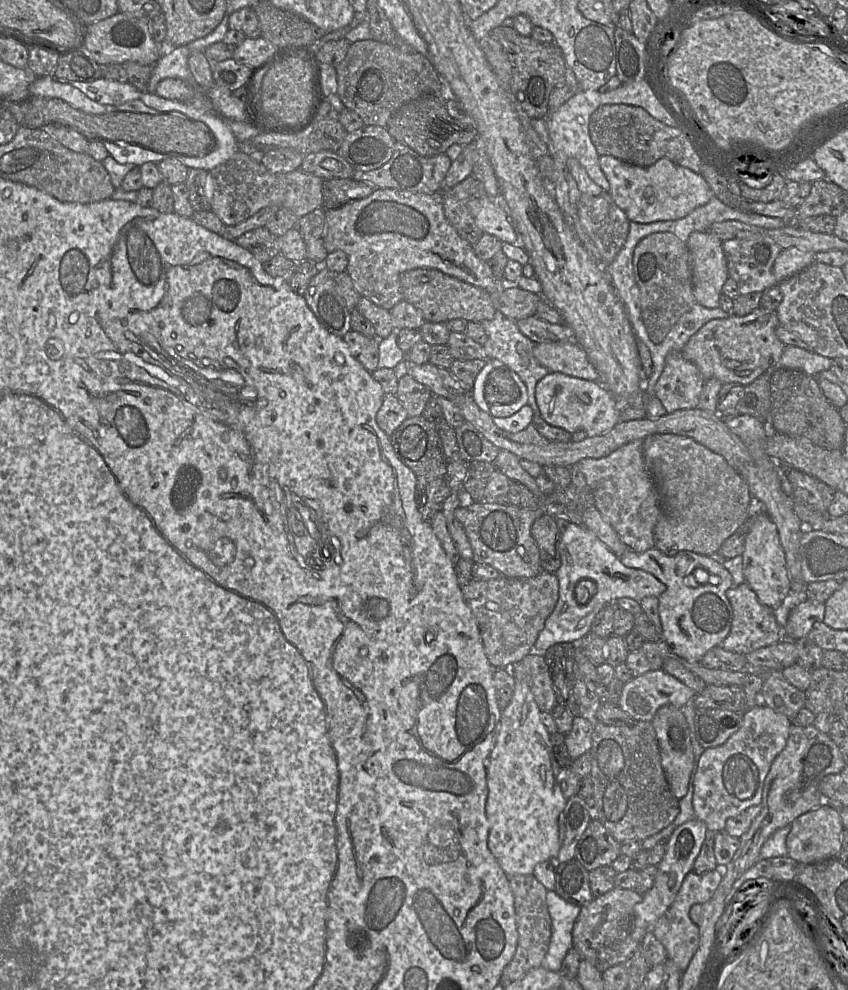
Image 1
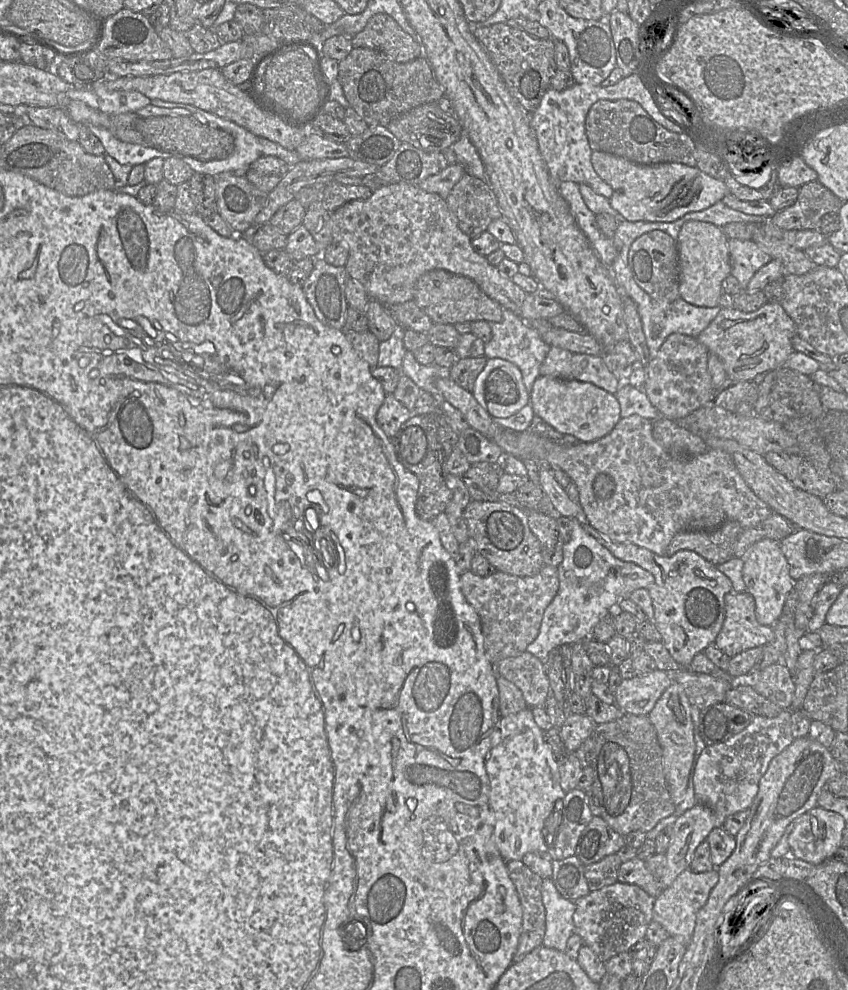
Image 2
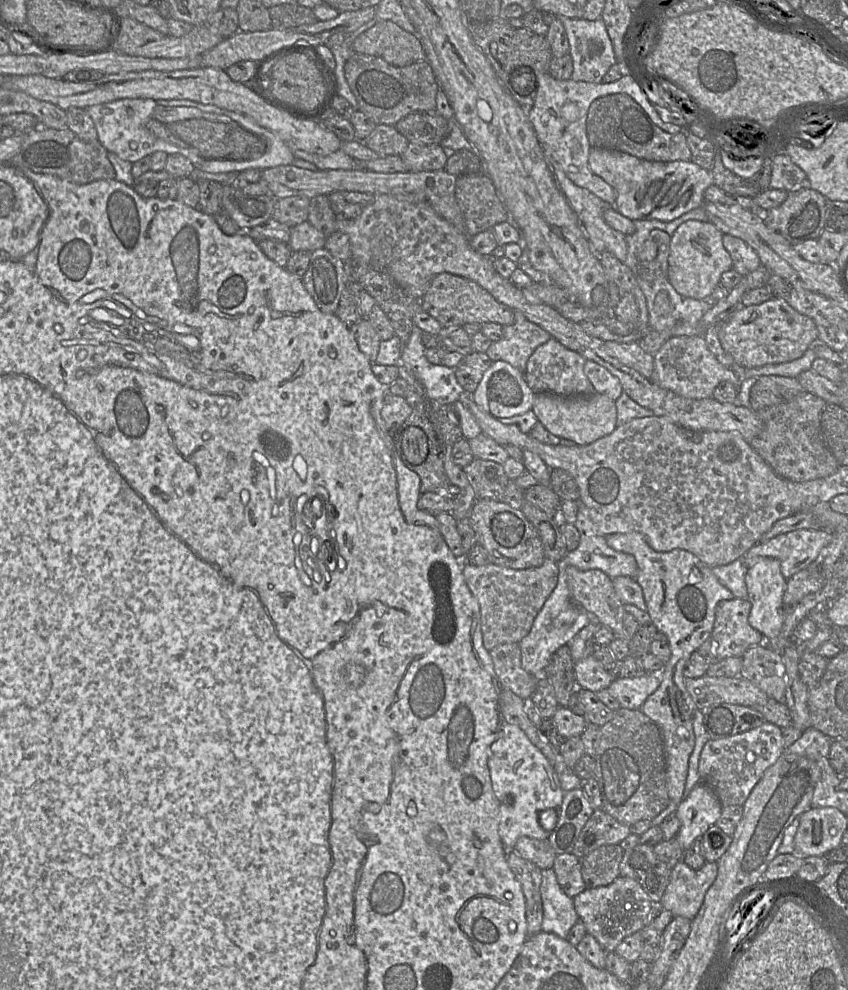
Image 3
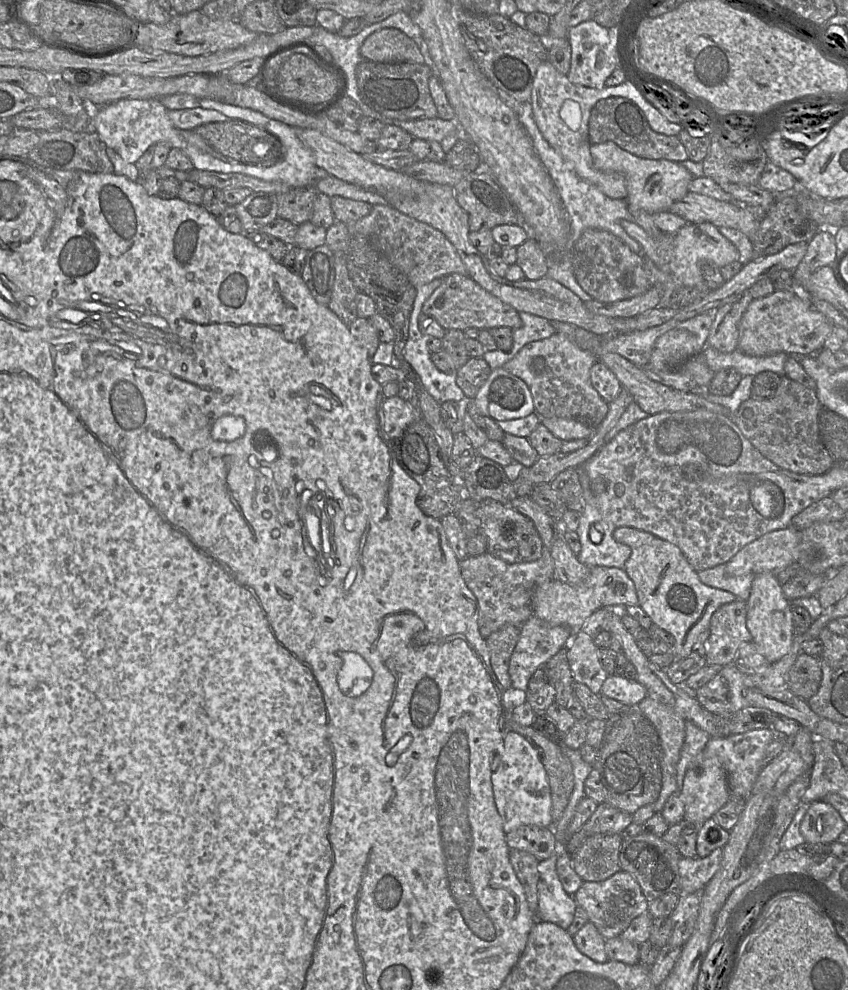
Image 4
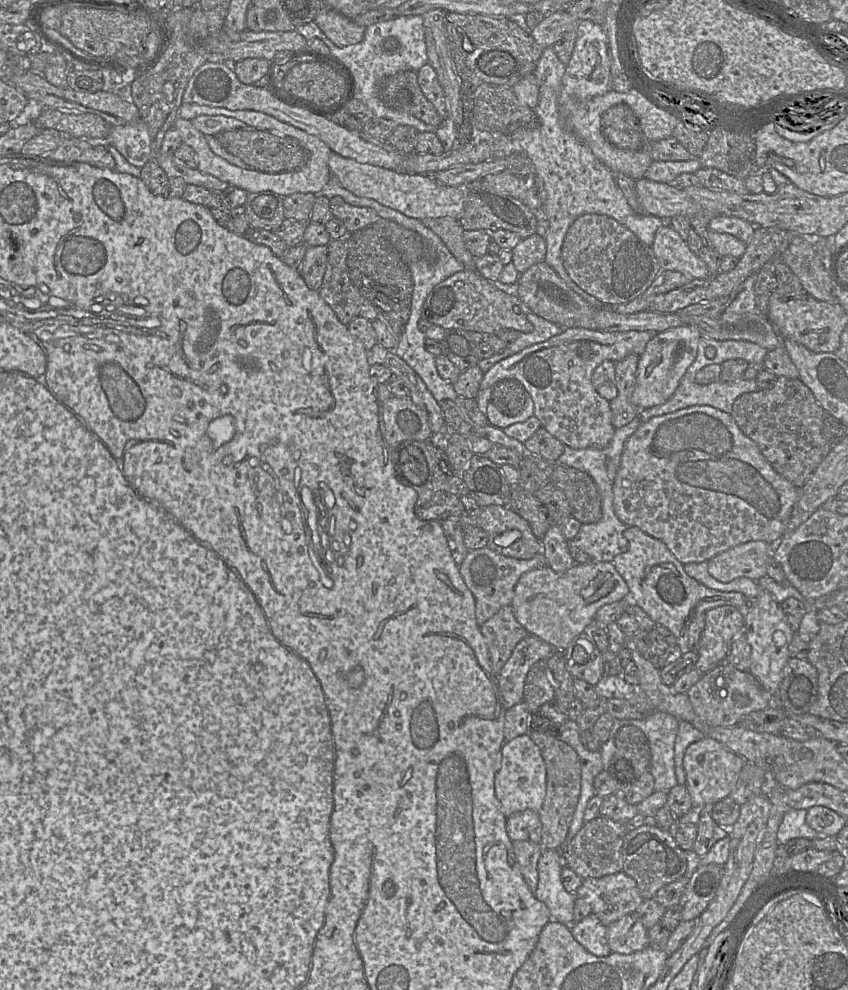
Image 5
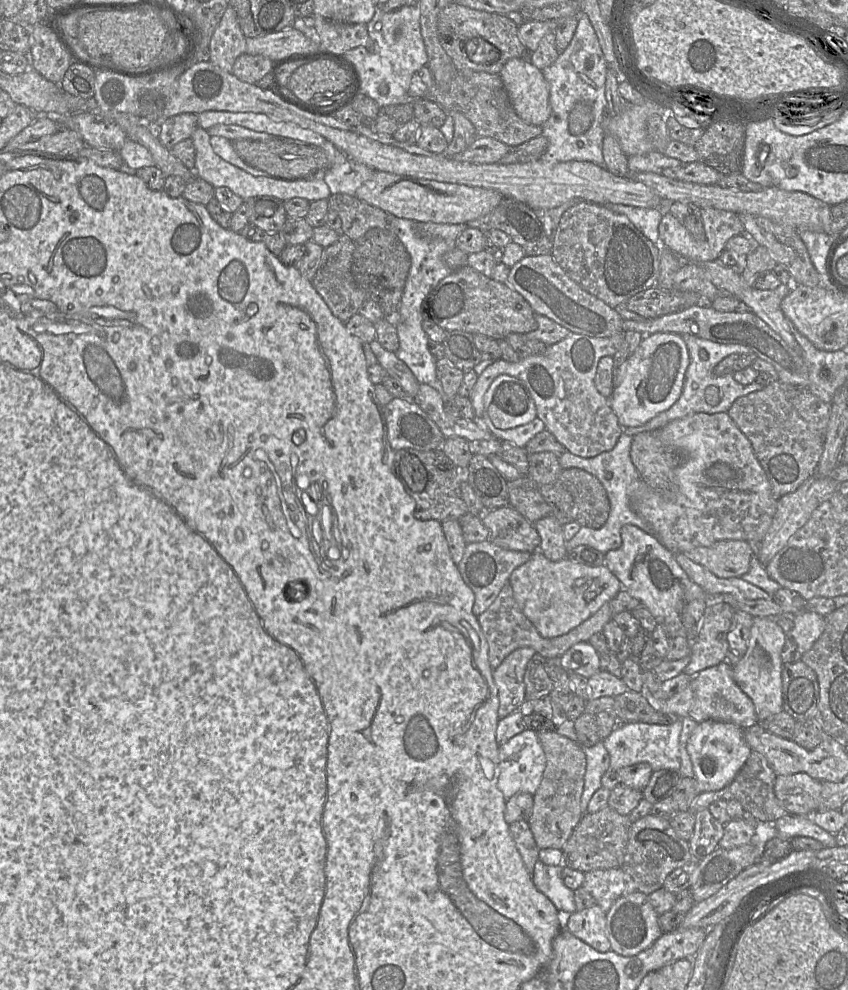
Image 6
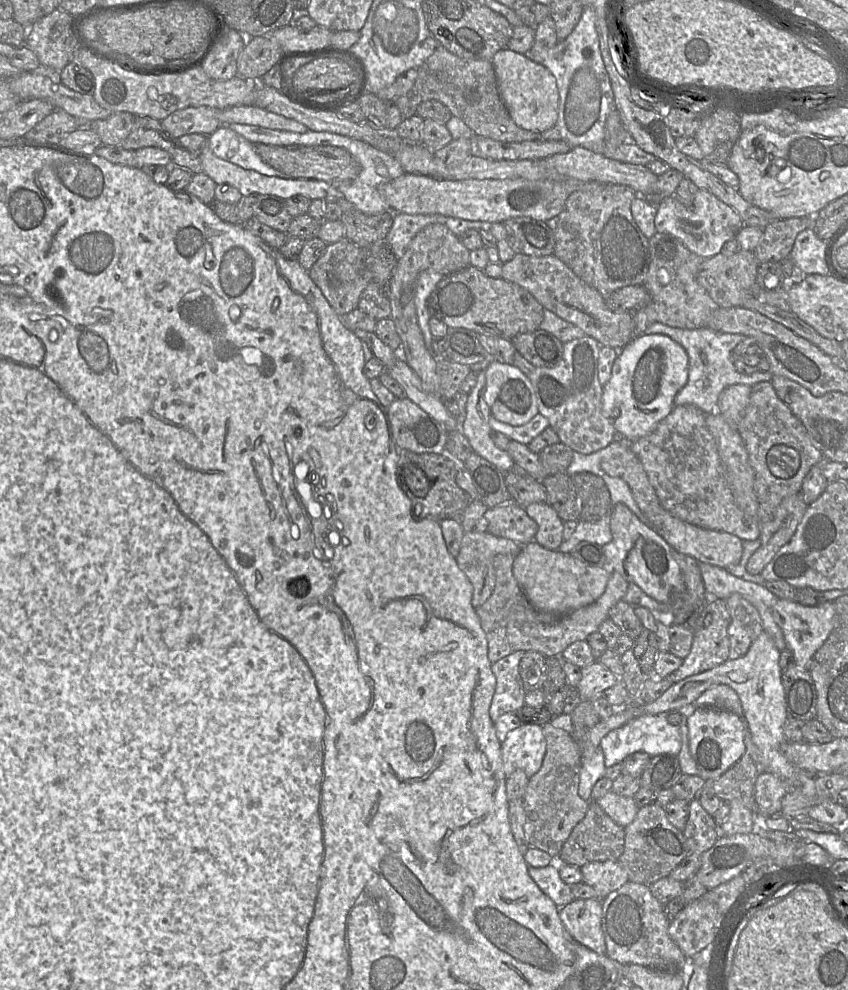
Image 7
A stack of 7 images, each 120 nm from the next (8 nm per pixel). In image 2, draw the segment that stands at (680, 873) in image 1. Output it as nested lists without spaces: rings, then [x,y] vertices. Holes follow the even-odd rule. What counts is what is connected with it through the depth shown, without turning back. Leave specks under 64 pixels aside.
[[[699,803],[677,818],[665,853],[664,874],[659,879],[662,889],[671,886],[681,872],[689,869],[696,848],[714,828],[715,815],[708,807]]]

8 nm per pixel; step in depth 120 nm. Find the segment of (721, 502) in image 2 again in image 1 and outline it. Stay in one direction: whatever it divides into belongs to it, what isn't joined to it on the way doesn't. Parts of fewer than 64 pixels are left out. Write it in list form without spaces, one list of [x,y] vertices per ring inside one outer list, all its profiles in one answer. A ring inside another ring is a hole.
[[[643,440],[624,444],[601,458],[584,458],[577,463],[591,488],[595,507],[630,550],[645,552],[654,548],[653,530],[662,516],[660,495],[643,456]]]

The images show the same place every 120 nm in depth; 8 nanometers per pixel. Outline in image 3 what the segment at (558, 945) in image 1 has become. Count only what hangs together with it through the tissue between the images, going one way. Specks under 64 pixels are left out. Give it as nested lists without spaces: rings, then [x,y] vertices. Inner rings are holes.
[[[553,868],[543,869],[541,874],[542,931],[566,939],[570,929],[579,919],[573,899],[561,889]]]

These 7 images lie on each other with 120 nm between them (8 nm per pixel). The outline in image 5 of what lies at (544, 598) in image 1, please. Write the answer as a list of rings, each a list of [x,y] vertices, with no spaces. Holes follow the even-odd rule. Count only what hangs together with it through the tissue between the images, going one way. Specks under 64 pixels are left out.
[[[487,546],[469,550],[459,565],[459,570],[466,586],[474,596],[476,621],[479,626],[501,608],[512,603],[515,586],[522,574],[547,565],[547,559],[542,552],[530,559],[516,559],[499,554]]]

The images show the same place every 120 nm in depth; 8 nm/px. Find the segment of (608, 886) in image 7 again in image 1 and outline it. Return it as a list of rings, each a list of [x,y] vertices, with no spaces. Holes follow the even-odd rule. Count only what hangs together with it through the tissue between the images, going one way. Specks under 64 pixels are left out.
[[[614,887],[581,906],[572,929],[572,948],[580,959],[587,960],[600,972],[609,967],[624,964],[639,949],[641,941],[632,938],[634,908],[642,895],[634,889]]]

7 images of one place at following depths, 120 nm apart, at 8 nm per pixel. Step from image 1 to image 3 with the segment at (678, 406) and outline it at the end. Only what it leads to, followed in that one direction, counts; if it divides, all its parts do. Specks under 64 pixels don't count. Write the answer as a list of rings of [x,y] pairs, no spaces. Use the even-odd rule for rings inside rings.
[[[697,335],[697,336],[674,336],[668,339],[663,345],[660,347],[658,352],[654,355],[654,370],[649,378],[654,384],[658,385],[661,388],[670,390],[674,392],[675,394],[685,397],[685,398],[690,398],[690,399],[705,399],[705,398],[711,398],[713,396],[713,392],[715,388],[719,385],[719,383],[723,381],[728,381],[731,382],[735,387],[737,388],[737,393],[738,393],[738,388],[740,385],[740,382],[742,381],[739,376],[731,369],[728,367],[723,366],[716,358],[715,356],[710,352],[708,349],[706,342],[704,340],[704,336],[702,335]]]

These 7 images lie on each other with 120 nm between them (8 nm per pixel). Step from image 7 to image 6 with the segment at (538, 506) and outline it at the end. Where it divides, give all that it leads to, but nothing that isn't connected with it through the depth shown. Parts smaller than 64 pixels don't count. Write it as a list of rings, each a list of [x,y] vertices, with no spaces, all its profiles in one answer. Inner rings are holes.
[[[552,515],[534,523],[539,536],[539,550],[551,561],[560,561],[567,557],[566,540],[563,525]]]

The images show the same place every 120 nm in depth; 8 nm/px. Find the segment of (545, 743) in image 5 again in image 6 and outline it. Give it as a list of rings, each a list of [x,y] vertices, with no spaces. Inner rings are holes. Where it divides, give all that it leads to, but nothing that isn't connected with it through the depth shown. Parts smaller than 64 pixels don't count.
[[[557,732],[537,733],[546,756],[541,783],[533,795],[528,825],[539,849],[561,849],[584,816],[580,802],[584,788],[586,755],[582,746]]]

